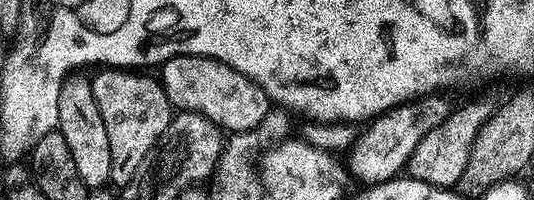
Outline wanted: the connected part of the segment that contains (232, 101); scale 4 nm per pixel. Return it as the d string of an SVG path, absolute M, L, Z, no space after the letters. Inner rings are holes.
M177 55L161 64L160 71L160 82L171 108L202 115L223 132L250 131L260 125L260 121L264 121L266 114L272 110L270 98L260 85L218 59L203 55Z

